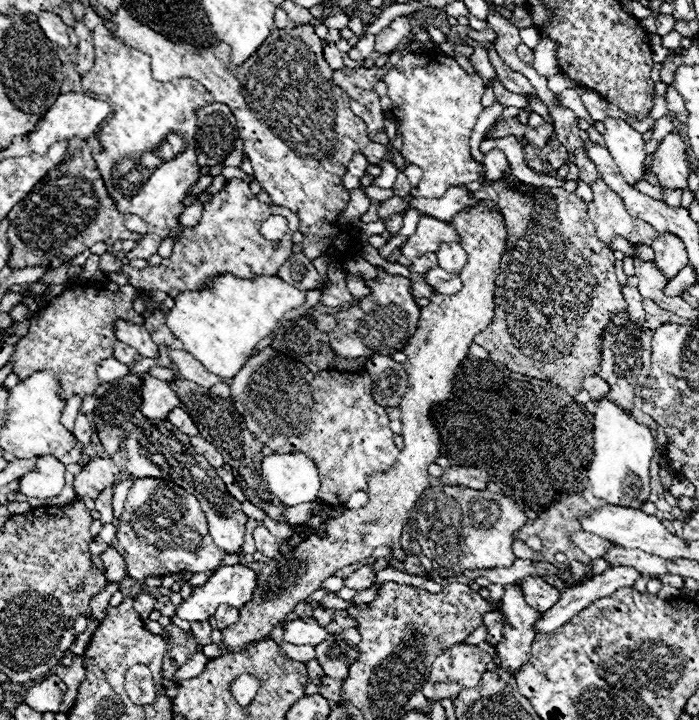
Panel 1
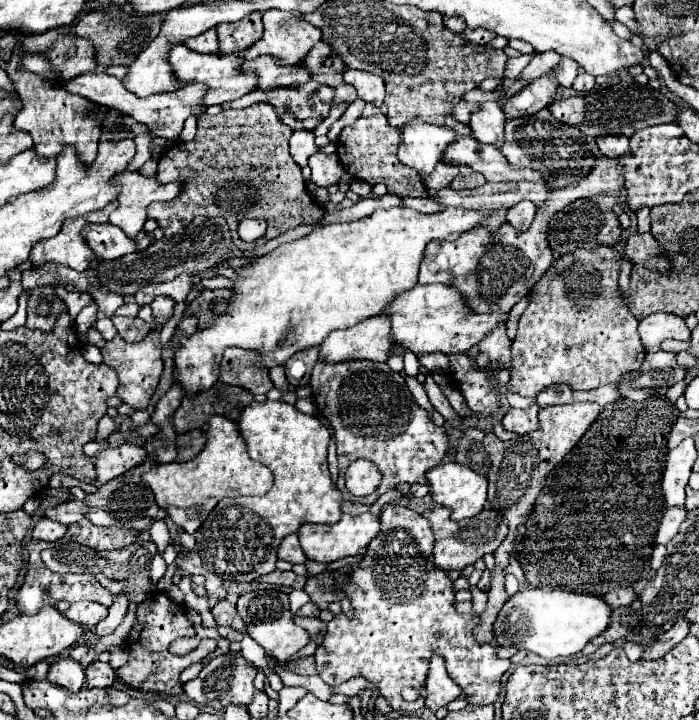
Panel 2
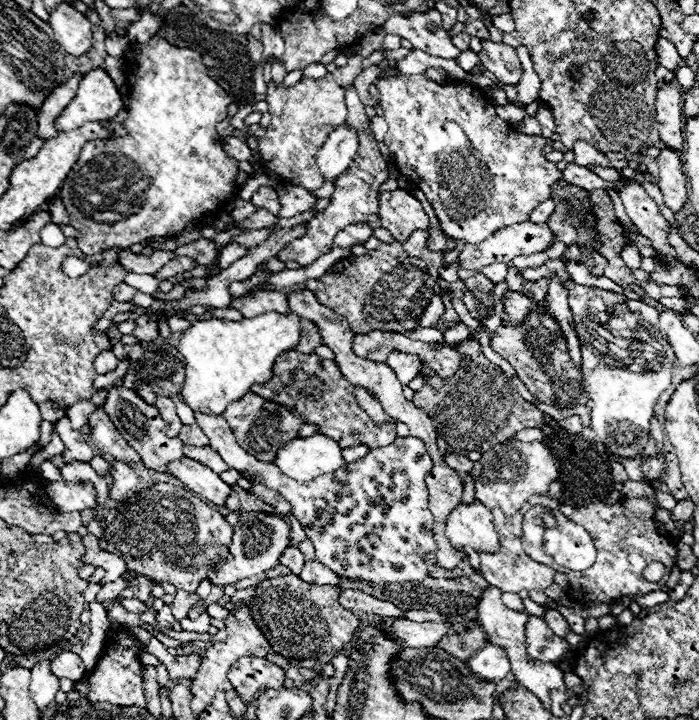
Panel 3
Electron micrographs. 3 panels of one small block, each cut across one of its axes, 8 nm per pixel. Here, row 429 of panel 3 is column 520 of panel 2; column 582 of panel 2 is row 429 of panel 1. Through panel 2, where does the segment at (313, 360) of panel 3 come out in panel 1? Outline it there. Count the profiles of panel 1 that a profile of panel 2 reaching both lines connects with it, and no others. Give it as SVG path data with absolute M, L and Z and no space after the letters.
M270 346L250 358L230 384L232 402L244 416L244 422L256 438L278 454L302 452L316 462L322 482L322 502L344 506L354 492L368 490L368 478L374 472L386 472L398 462L400 450L394 446L394 434L384 408L372 400L372 380L366 372L310 372L304 364L276 354Z

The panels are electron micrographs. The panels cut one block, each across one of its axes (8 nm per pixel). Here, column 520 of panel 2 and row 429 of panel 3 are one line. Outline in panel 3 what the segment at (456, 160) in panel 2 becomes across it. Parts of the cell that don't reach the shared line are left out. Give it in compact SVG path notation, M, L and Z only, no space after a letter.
M162 396L162 398L158 398L158 400L154 402L154 406L160 410L160 416L164 418L164 422L166 422L166 426L168 426L168 436L170 436L170 438L176 438L176 434L178 434L180 428L182 428L182 422L180 422L180 418L178 418L178 414L176 414L176 404L174 404L174 400L168 398L168 396Z

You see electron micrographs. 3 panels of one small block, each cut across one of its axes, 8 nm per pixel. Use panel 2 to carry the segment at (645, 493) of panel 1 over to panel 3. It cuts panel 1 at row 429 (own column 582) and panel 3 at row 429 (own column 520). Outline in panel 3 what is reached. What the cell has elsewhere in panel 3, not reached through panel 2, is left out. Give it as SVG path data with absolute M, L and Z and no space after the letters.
M564 282L568 289L568 303L574 312L574 328L582 346L582 378L588 398L594 402L590 410L590 428L594 440L600 440L610 454L622 458L638 458L650 438L650 420L654 416L654 406L660 394L670 386L672 366L676 356L672 346L658 328L658 310L644 304L642 300L630 300L624 294L606 292L592 286L580 286L574 282Z

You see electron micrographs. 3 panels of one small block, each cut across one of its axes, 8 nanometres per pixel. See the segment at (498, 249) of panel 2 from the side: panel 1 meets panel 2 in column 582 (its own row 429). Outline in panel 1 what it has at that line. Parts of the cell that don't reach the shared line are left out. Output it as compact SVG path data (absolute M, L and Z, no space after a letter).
M182 408L172 410L172 414L168 414L168 422L174 424L178 430L182 430L182 432L188 434L188 436L196 436L196 434L198 434L196 424L192 422L192 418L190 418Z

